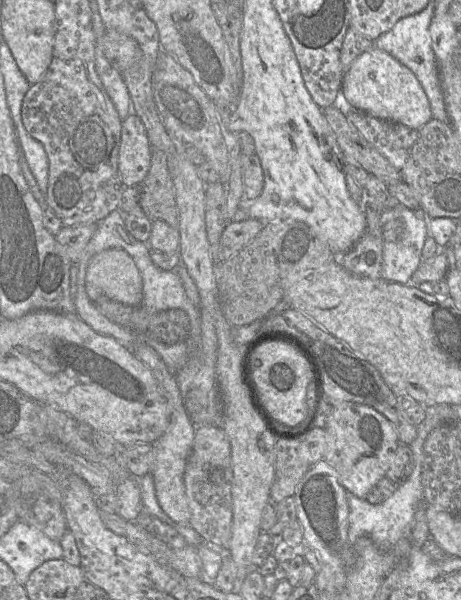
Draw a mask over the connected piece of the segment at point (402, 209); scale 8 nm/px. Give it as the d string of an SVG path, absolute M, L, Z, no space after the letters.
M397 205L384 215L382 227L391 220L403 223L403 233L396 242L384 241L381 277L390 282L406 284L423 261L422 249L428 229L425 229L425 223L415 212L404 205Z

